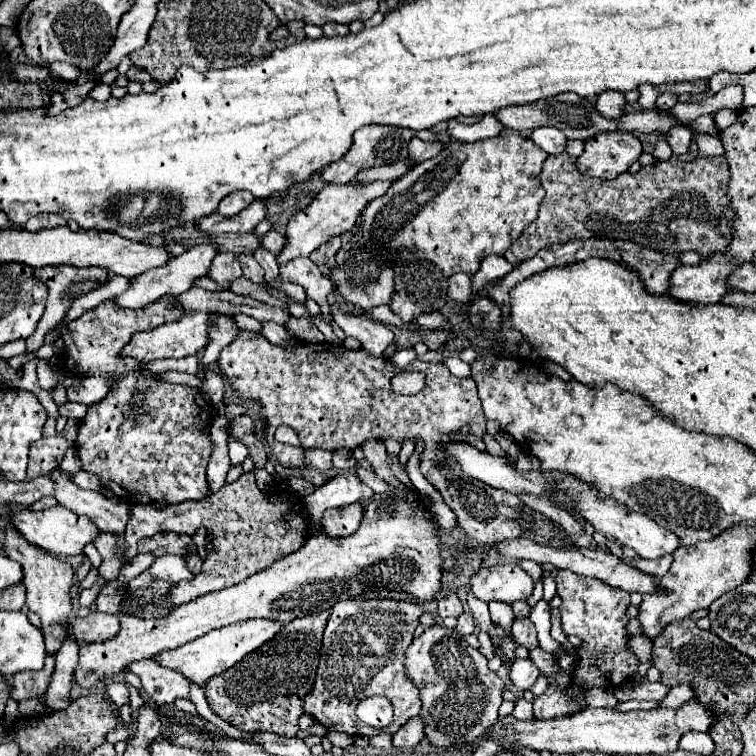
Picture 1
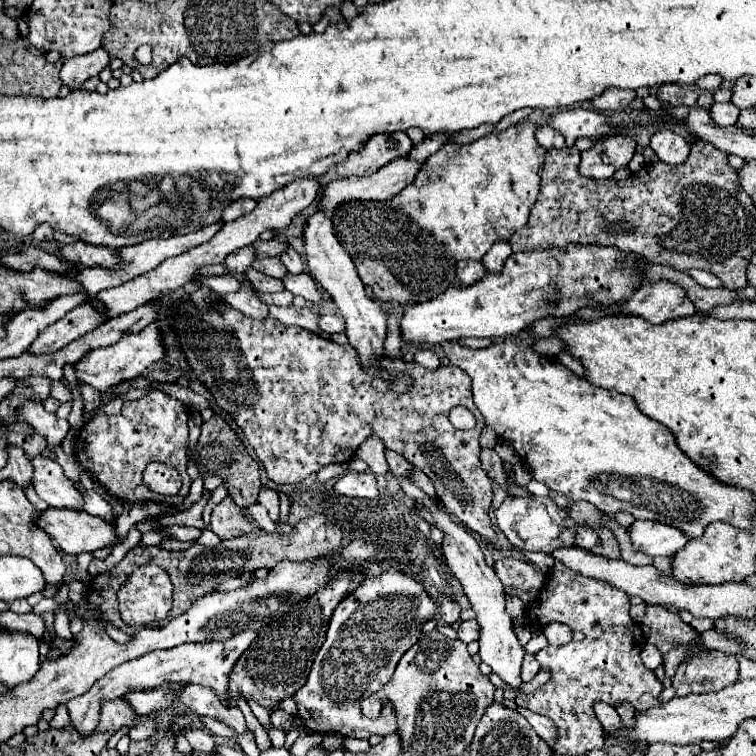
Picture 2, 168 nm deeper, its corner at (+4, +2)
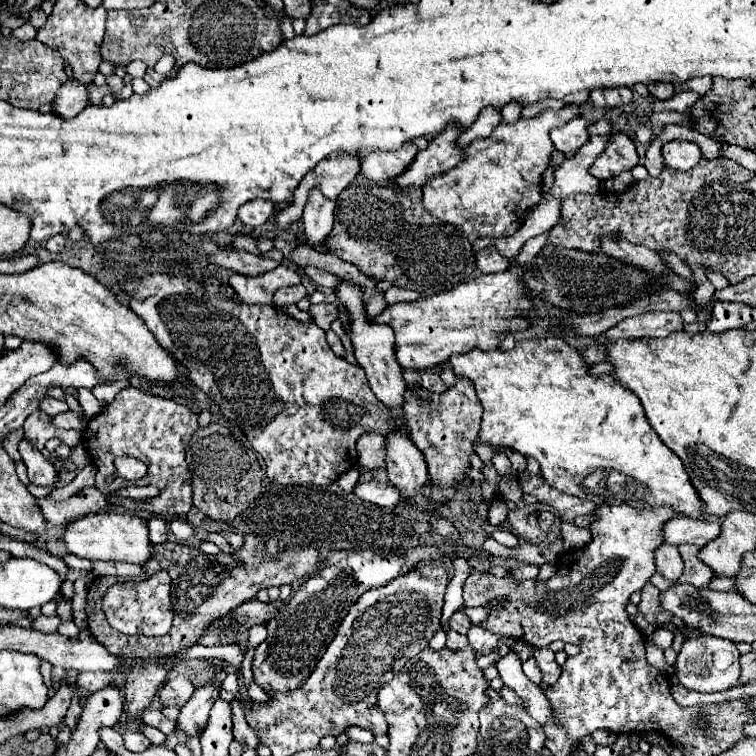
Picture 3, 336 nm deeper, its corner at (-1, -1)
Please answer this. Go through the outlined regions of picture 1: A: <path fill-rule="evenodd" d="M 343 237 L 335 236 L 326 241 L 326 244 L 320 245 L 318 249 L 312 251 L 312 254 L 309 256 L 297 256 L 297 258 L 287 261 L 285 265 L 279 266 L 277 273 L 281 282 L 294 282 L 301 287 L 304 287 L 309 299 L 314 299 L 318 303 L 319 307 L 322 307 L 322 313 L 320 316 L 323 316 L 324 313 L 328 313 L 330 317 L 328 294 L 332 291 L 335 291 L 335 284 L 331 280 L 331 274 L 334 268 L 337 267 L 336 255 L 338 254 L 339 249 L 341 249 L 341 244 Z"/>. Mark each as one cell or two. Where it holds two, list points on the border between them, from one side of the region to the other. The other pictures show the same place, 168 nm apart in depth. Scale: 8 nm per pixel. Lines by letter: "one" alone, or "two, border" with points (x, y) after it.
A: two, border (309, 256), (310, 260), (320, 271), (330, 279)

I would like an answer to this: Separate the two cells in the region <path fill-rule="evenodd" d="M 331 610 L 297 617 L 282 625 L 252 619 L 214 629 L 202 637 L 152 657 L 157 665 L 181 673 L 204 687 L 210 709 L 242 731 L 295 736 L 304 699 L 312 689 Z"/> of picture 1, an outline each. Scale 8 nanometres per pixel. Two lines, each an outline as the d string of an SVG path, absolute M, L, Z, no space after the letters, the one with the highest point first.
M331 610L297 617L285 623L275 637L244 656L234 668L212 677L204 687L210 709L242 731L295 736L304 699L312 689L320 648Z
M252 619L241 621L234 625L228 625L220 629L214 629L202 637L188 641L175 649L167 649L165 652L157 653L152 657L157 665L167 669L173 669L181 673L185 679L190 679L192 683L205 687L207 681L226 672L227 669L234 668L244 656L254 652L258 647L265 645L266 641L275 637L282 629L282 624L276 621Z

